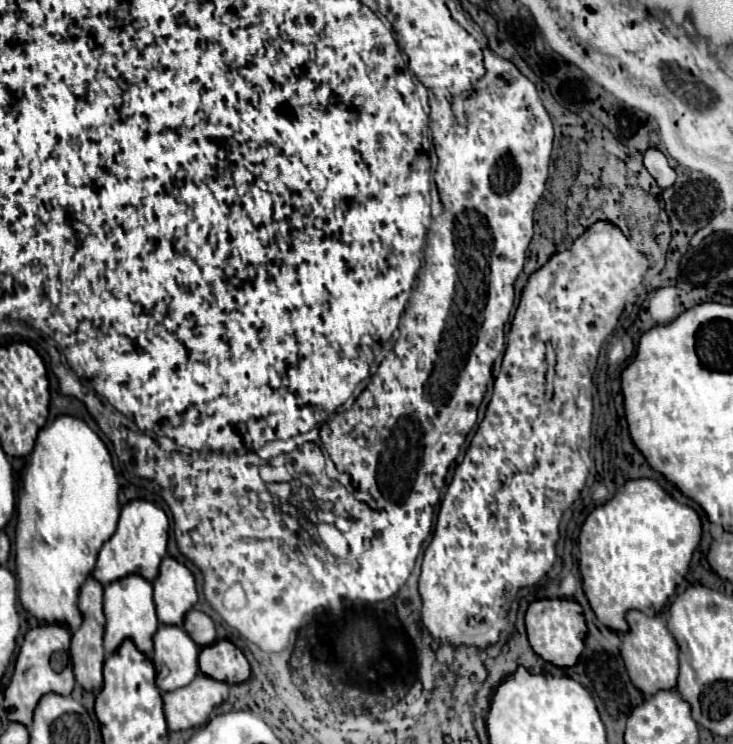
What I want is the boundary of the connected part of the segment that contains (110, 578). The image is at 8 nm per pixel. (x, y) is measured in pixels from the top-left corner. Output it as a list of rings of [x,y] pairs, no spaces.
[[[131,500],[121,508],[119,526],[111,540],[103,544],[97,556],[97,564],[93,568],[93,578],[101,584],[115,582],[117,578],[125,578],[129,574],[141,574],[145,580],[153,582],[159,570],[159,564],[167,552],[167,530],[169,520],[167,514],[147,500]]]

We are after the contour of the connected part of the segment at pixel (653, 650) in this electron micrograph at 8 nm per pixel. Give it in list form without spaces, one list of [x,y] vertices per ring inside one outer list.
[[[639,610],[627,612],[629,632],[621,644],[621,656],[627,668],[631,682],[643,692],[643,696],[653,696],[659,690],[671,690],[677,684],[679,660],[677,660],[677,644],[675,638],[669,634],[665,622],[659,616],[645,616]]]

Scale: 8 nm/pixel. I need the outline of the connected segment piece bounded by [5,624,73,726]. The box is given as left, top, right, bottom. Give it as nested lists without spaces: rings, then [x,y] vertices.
[[[59,624],[37,626],[25,634],[23,646],[21,646],[19,656],[15,660],[15,672],[11,676],[11,682],[5,688],[5,710],[7,710],[7,718],[11,722],[19,722],[19,724],[29,726],[29,722],[33,720],[33,710],[35,710],[37,702],[47,692],[55,692],[55,694],[63,694],[63,696],[71,694],[71,690],[73,690],[71,668],[63,668],[61,672],[55,672],[51,668],[51,654],[53,652],[67,652],[69,640],[71,640],[69,630],[65,630]]]

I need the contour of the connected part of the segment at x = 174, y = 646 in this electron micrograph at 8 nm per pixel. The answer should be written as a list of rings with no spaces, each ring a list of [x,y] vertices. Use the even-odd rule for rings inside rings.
[[[159,624],[157,634],[153,636],[153,664],[159,672],[167,668],[167,676],[157,676],[155,684],[161,692],[177,690],[187,686],[199,674],[199,646],[185,634],[181,626]]]

